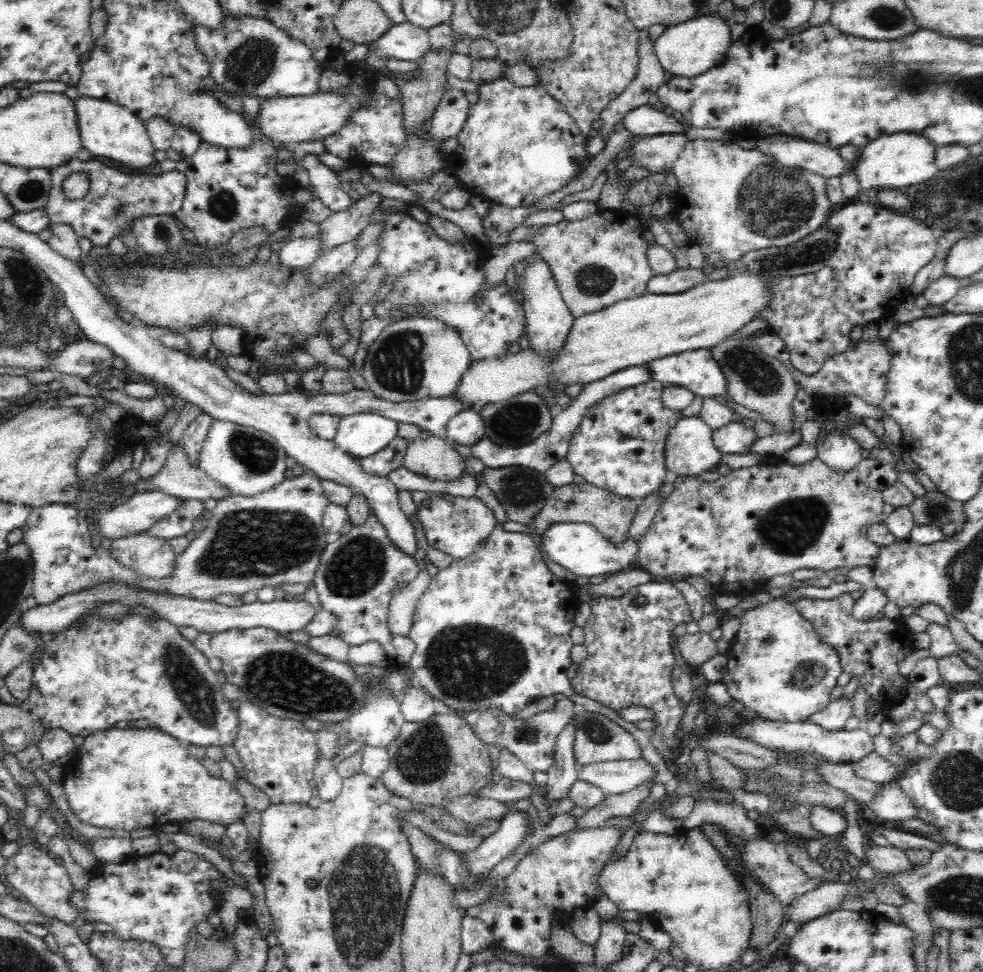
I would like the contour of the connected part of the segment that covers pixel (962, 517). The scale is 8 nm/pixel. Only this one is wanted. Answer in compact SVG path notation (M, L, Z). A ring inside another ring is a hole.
M937 487L923 495L914 496L908 509L913 514L916 525L941 529L946 524L954 524L956 533L963 531L967 519L964 503L948 498Z

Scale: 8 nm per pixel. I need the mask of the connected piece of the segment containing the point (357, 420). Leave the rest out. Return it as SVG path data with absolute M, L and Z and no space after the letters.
M360 412L341 416L337 418L337 423L337 433L332 444L357 459L376 454L376 452L388 446L388 443L396 438L400 424L400 422L390 420L386 416L380 416L377 412Z

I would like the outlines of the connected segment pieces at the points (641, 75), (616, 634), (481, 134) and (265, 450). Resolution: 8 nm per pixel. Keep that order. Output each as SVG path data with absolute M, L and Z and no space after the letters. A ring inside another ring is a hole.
M648 29L639 30L638 54L639 69L634 80L600 112L598 119L602 121L602 127L598 131L605 146L613 129L624 116L647 104L648 98L658 93L664 82L665 70L654 55L653 42L648 39Z
M656 580L628 590L620 598L596 597L588 604L591 607L591 618L583 627L586 639L583 646L587 649L587 656L578 666L576 677L571 680L573 689L581 696L592 699L596 703L600 702L614 711L622 711L630 706L643 706L652 710L656 715L654 718L656 728L649 733L650 742L656 748L656 752L670 763L677 755L674 751L679 748L679 739L677 739L679 737L676 737L676 733L685 712L672 689L670 674L676 662L672 655L670 638L677 624L687 624L692 621L686 598L673 582ZM639 597L644 597L643 604L638 603Z
M502 76L478 84L476 93L478 102L471 107L467 122L457 135L459 146L446 156L448 169L469 196L480 196L506 206L530 206L544 195L566 186L588 162L587 142L580 135L576 122L542 85L520 87Z
M213 419L204 438L198 467L212 480L230 490L231 494L254 496L268 492L272 486L284 480L285 455L285 450L270 434L251 426Z

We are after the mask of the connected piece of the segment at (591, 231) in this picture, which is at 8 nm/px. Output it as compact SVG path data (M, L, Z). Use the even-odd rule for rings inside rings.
M604 209L579 221L561 220L540 230L522 225L510 234L510 241L530 241L546 263L556 287L574 320L580 315L604 310L607 306L644 294L652 269L646 259L649 244L643 238L646 229L639 218Z

